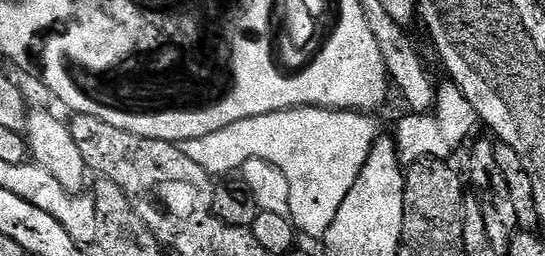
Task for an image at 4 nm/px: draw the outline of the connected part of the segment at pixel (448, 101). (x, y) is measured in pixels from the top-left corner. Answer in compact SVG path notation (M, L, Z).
M448 80L445 83L437 87L436 104L432 112L427 114L412 112L406 114L399 122L394 140L403 165L412 165L425 157L451 159L450 156L465 142L475 126L479 125L474 106L466 99L465 93L452 81Z

